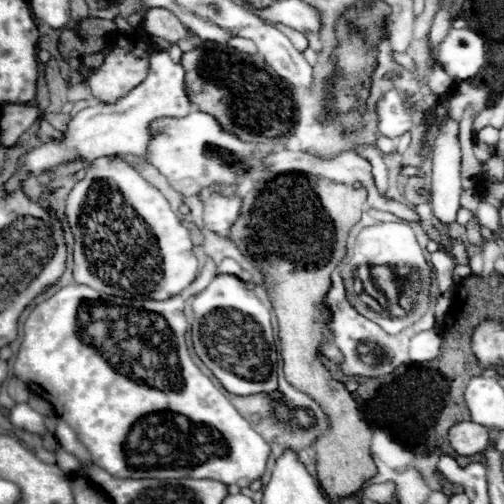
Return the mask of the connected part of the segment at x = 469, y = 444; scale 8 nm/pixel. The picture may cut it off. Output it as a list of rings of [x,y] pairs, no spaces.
[[[457,422],[449,430],[451,446],[461,456],[473,456],[489,448],[489,432],[475,422]]]

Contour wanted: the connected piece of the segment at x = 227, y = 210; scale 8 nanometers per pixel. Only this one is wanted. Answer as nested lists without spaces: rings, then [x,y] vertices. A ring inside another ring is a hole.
[[[211,194],[205,200],[205,226],[213,232],[227,236],[229,226],[237,220],[241,208],[241,200],[231,196],[225,198],[221,194]]]

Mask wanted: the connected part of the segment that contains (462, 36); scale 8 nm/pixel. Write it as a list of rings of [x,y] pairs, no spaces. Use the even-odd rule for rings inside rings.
[[[451,28],[441,46],[437,46],[437,62],[453,80],[469,80],[485,64],[485,42],[469,28]]]

